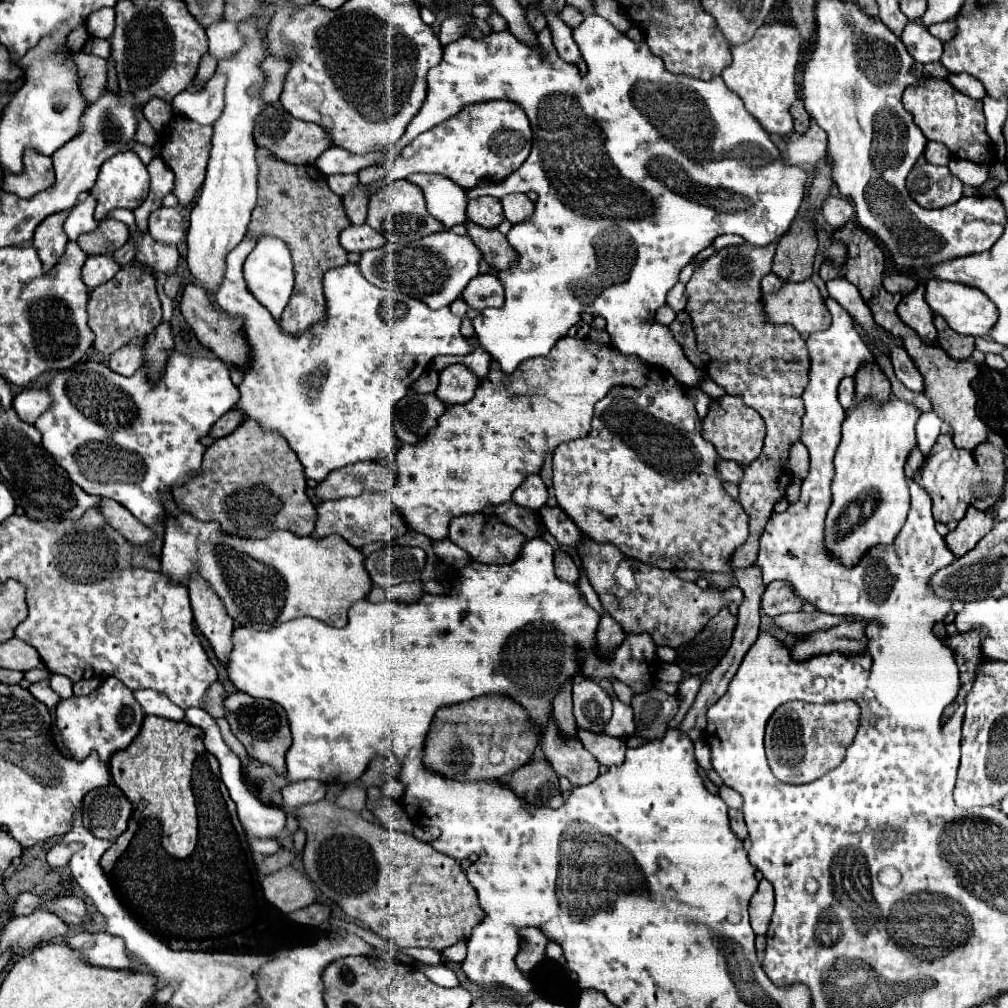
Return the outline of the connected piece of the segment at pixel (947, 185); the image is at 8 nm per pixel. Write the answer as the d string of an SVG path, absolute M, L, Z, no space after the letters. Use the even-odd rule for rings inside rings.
M921 163L911 169L907 177L907 191L919 207L939 209L953 205L963 195L963 183L959 183L947 167Z

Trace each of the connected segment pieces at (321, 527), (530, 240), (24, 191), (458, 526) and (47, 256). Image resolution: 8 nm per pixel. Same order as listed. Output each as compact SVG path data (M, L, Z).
M365 491L363 495L357 497L343 497L317 505L317 523L313 537L323 539L333 533L341 535L349 545L359 549L367 543L391 541L395 537L401 537L407 533L407 529L403 527L403 519L399 519L399 511L395 511L395 505L391 503L391 499L387 499L385 493Z
M587 15L587 19L573 29L573 37L575 43L581 49L581 55L587 63L587 75L581 77L577 73L577 67L571 67L569 63L563 63L557 55L555 49L551 47L551 31L549 27L539 31L539 45L543 47L545 55L551 55L551 59L541 59L539 55L535 55L535 51L531 51L529 47L523 47L523 43L519 43L509 31L501 31L501 33L491 33L481 41L473 41L469 37L461 37L453 43L449 43L443 51L443 61L433 67L427 73L427 99L421 107L421 111L415 115L415 119L409 123L405 135L389 149L375 149L369 153L351 153L347 149L341 147L331 147L327 149L319 159L317 159L317 167L321 169L323 175L331 177L331 175L347 175L347 173L359 173L365 167L371 167L379 161L385 161L387 157L391 157L393 153L399 153L405 145L409 145L417 135L433 129L439 123L445 123L449 117L459 115L465 105L473 105L473 103L483 103L483 101L495 101L495 99L503 99L503 101L513 101L519 107L523 107L525 115L529 117L531 123L531 131L533 131L533 147L531 147L531 155L527 157L527 161L523 163L523 167L519 171L515 171L515 175L509 175L503 183L495 183L495 187L475 187L475 191L467 191L467 197L479 197L479 195L493 195L497 199L509 195L509 193L529 193L535 191L539 195L539 205L535 205L535 213L531 219L527 219L525 223L517 223L511 227L511 231L507 233L507 241L513 245L513 249L519 253L521 261L517 267L513 267L511 271L499 273L501 283L505 287L505 305L501 309L483 309L479 313L479 317L475 317L475 333L479 337L479 343L483 349L487 349L491 353L493 359L499 361L501 369L505 373L515 371L515 367L531 357L539 357L539 355L547 355L549 349L555 345L557 339L565 337L569 327L573 327L577 323L577 315L581 313L589 313L589 315L601 315L607 321L607 333L611 335L611 343L615 349L619 349L623 355L639 355L643 361L663 367L667 373L671 373L681 385L693 387L699 379L705 377L705 373L701 369L697 369L695 365L689 363L683 347L675 341L671 329L667 325L661 325L655 321L655 313L659 307L665 305L665 297L667 291L677 283L679 279L679 271L705 247L711 245L711 241L717 235L723 233L737 233L741 235L747 243L751 245L769 245L773 241L777 241L777 237L781 237L787 227L791 225L793 217L799 211L799 205L805 197L805 185L807 185L807 173L797 167L797 165L787 165L781 151L775 147L775 143L769 139L767 131L757 123L755 117L751 117L745 107L743 101L727 89L727 85L723 83L721 77L709 79L709 81L701 81L701 79L693 79L693 77L685 77L685 75L671 75L665 71L663 61L659 61L657 57L651 55L649 47L645 41L631 41L627 39L623 33L619 33L609 21L605 21L599 15Z
M29 151L23 157L23 163L25 163L23 175L3 177L3 191L13 193L21 199L31 199L35 193L45 191L55 181L55 173L53 173L51 157L35 155L33 151Z
M481 513L481 515L463 515L459 519L453 519L449 523L449 539L457 547L461 547L471 557L471 561L485 563L485 565L491 565L491 563L509 565L509 563L513 563L521 555L523 545L527 543L527 539L515 527L505 525L503 521L499 521L491 513L489 515L487 513Z
M67 211L49 215L35 231L33 247L37 249L39 259L43 261L43 271L47 271L47 273L55 267L55 263L65 253L65 245L69 241L67 235L63 235L65 219L67 219Z

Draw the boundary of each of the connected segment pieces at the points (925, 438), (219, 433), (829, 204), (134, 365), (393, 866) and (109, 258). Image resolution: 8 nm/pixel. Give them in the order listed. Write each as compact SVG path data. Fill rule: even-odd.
M933 411L923 413L919 417L919 423L917 423L917 443L919 443L919 449L921 449L921 453L925 457L929 457L929 453L933 451L935 441L941 435L941 429L943 429L943 421Z
M231 409L231 411L227 411L227 415L223 415L223 419L219 419L219 423L215 423L215 427L211 429L211 435L217 439L231 435L243 423L243 419L245 419L245 415L239 409Z
M829 197L825 203L823 203L823 215L827 219L827 223L837 229L837 227L843 227L843 223L851 221L855 217L855 207L849 199L843 199L843 197Z
M137 337L111 355L109 367L121 375L133 375L143 365L145 357L143 351L145 351L145 337Z
M325 799L297 807L295 817L307 835L303 867L309 879L327 899L337 903L345 915L361 921L385 941L393 941L403 949L431 947L443 951L459 941L467 941L473 927L483 919L485 911L479 907L475 889L467 881L461 865L455 859L435 851L429 843L415 839L409 833L393 831L385 825L367 821L357 811L341 809Z
M91 255L85 261L83 267L83 281L89 289L107 283L117 271L119 271L119 263L113 259L113 255Z

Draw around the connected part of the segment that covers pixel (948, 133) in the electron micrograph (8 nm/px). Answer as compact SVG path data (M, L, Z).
M921 77L917 85L905 89L903 107L913 115L913 121L923 135L929 141L943 143L955 159L967 159L973 163L991 163L995 159L993 143L985 131L981 101L955 91L945 79Z

